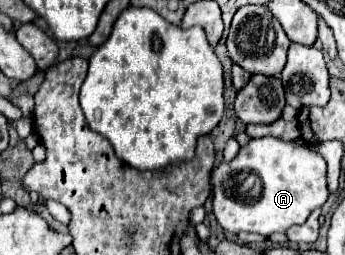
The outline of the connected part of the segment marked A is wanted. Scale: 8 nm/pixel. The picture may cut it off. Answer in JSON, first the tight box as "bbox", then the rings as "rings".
{"bbox":[212,137,328,237],"rings":[[[276,137],[252,139],[230,163],[220,163],[212,171],[214,215],[230,231],[252,231],[270,237],[292,225],[302,225],[306,217],[328,199],[326,161],[308,145],[296,147],[292,141]]]}

